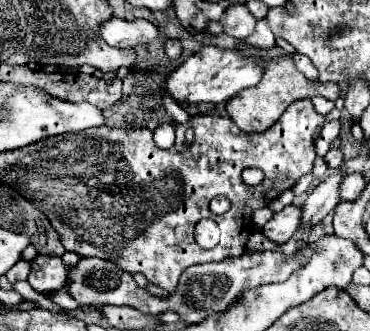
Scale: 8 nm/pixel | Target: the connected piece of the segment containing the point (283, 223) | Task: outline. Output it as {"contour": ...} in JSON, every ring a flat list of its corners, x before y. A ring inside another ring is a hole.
{"contour":[[289,204,281,212,277,212,263,228,265,236,277,244,285,244,301,226,301,214,303,206]]}

